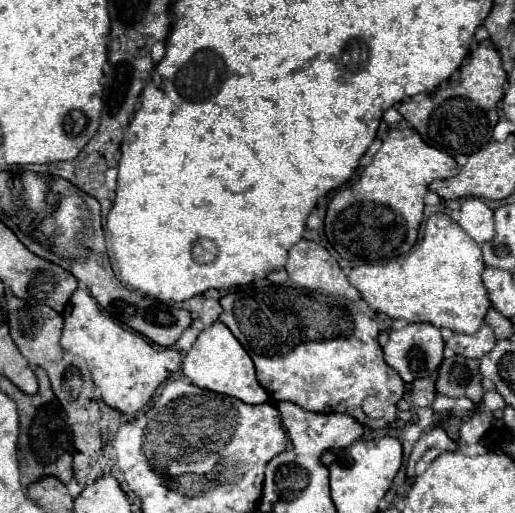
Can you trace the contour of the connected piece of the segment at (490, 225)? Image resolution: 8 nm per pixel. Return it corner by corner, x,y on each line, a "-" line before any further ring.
467,197
461,205
459,225
477,241
485,243
495,237
495,221
493,211
477,197

